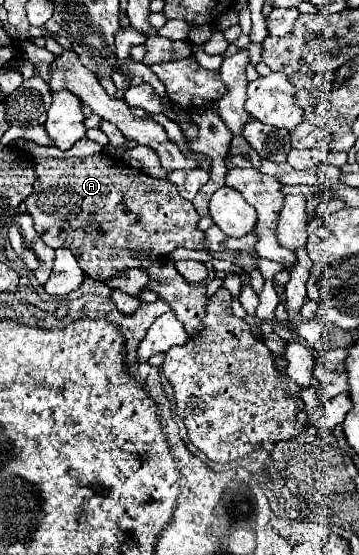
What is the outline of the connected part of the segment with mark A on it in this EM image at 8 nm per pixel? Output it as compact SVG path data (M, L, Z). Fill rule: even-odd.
M95 153L83 159L35 159L33 167L37 173L37 181L33 193L25 199L25 203L29 215L35 221L35 231L49 247L71 249L85 275L97 281L107 281L127 267L137 267L137 263L127 255L129 251L147 251L153 259L163 259L177 247L205 245L205 233L197 229L201 217L197 215L193 203L177 195L173 183L149 177L139 169L129 167L119 157Z

